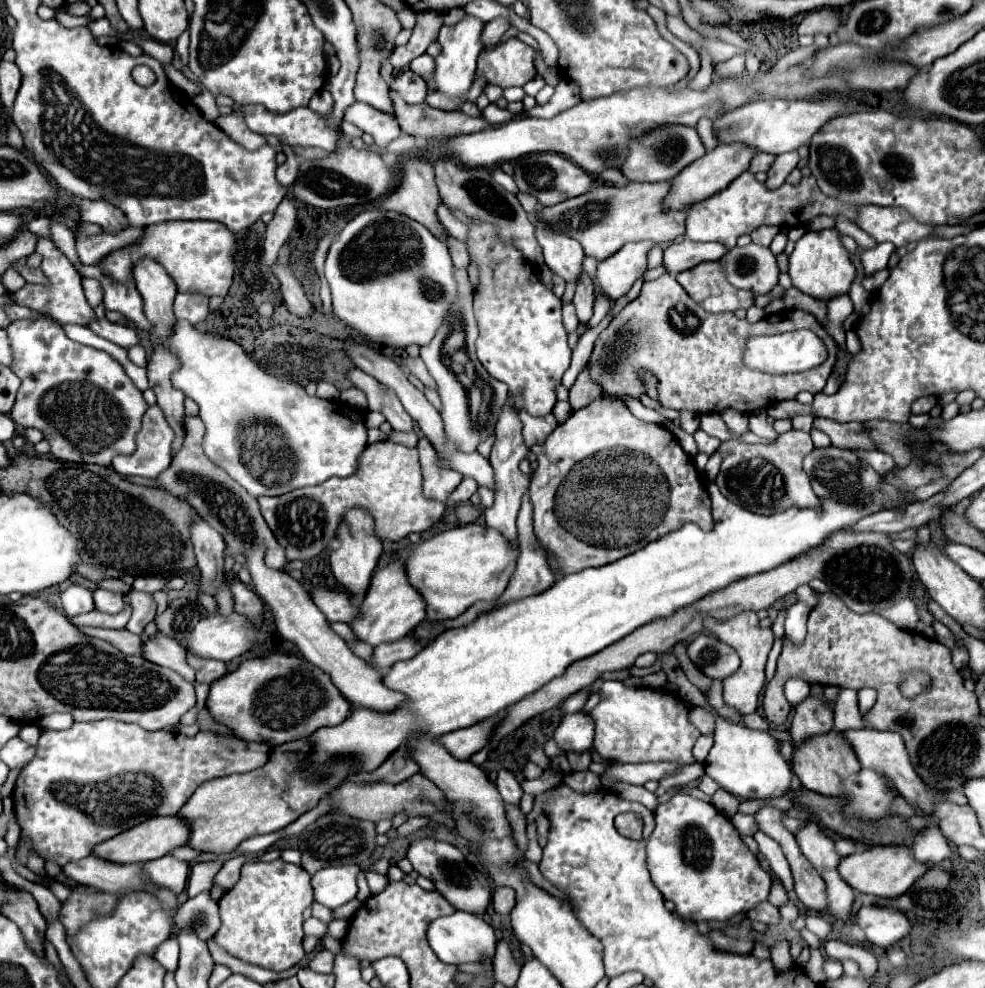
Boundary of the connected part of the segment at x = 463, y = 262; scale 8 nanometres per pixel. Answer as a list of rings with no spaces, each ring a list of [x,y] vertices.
[[[451,240],[451,244],[449,244],[451,248],[449,248],[449,252],[451,252],[451,258],[453,258],[453,264],[457,266],[457,268],[467,268],[467,264],[469,264],[469,254],[467,254],[467,246],[463,244],[463,242],[459,242],[459,240]]]

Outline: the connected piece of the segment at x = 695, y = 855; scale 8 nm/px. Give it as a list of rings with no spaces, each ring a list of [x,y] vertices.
[[[675,794],[655,810],[655,830],[647,842],[647,864],[653,884],[675,904],[675,914],[693,922],[727,922],[765,902],[771,890],[769,874],[741,840],[733,824],[709,802]]]

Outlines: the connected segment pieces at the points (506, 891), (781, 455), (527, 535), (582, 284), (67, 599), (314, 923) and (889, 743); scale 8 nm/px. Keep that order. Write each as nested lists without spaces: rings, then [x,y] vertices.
[[[495,888],[493,892],[493,908],[497,914],[507,916],[515,904],[515,892],[511,888]]]
[[[789,430],[777,438],[775,444],[743,444],[737,440],[723,442],[719,452],[723,454],[721,470],[717,474],[717,486],[731,502],[739,502],[743,508],[771,516],[785,512],[787,508],[821,508],[819,496],[809,484],[801,462],[813,450],[811,436],[801,430]]]
[[[525,492],[521,500],[521,510],[517,516],[519,548],[521,548],[517,568],[515,568],[517,572],[515,576],[511,576],[511,584],[507,586],[503,596],[499,596],[499,604],[525,598],[531,594],[539,594],[555,582],[555,574],[551,572],[545,554],[541,550],[535,550],[539,548],[539,544],[533,534],[533,512],[531,510],[533,508],[529,500],[529,492]]]
[[[581,274],[573,298],[573,306],[577,310],[577,318],[581,324],[587,324],[593,314],[593,298],[595,298],[595,284],[587,274]]]
[[[69,586],[63,594],[61,594],[61,602],[63,602],[63,612],[71,618],[77,614],[85,614],[91,612],[93,606],[93,594],[91,590],[87,590],[85,586]]]
[[[311,916],[309,920],[305,920],[303,930],[305,930],[305,934],[311,934],[311,936],[319,936],[319,938],[323,938],[323,936],[327,934],[327,924]]]
[[[861,728],[861,730],[845,730],[843,736],[847,742],[851,742],[851,746],[853,746],[863,768],[873,768],[873,770],[885,774],[895,784],[897,792],[909,804],[915,804],[925,814],[931,814],[935,810],[935,804],[939,804],[939,800],[951,800],[955,804],[967,804],[967,798],[963,796],[963,792],[959,792],[959,790],[935,792],[935,788],[927,788],[927,784],[923,784],[923,780],[919,780],[919,774],[915,772],[915,768],[907,756],[907,748],[903,744],[903,738],[897,732],[881,732],[881,730]]]

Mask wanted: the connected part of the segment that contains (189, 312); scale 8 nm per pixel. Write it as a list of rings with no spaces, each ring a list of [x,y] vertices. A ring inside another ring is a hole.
[[[193,292],[177,294],[173,312],[175,312],[175,318],[183,318],[191,324],[199,324],[209,316],[209,298]]]

